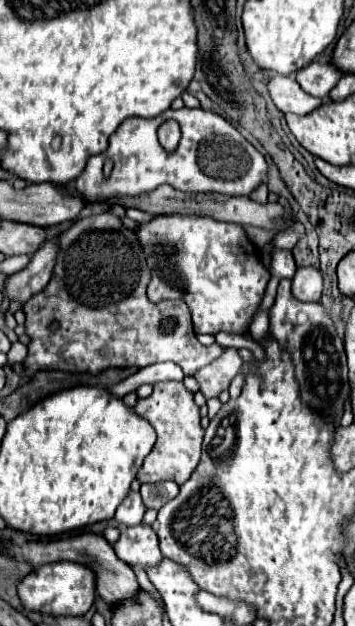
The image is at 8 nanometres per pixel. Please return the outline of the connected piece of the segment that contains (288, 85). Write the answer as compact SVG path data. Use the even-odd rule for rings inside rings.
M282 75L272 77L268 81L268 93L270 93L274 105L282 113L306 115L306 113L314 111L318 105L322 105L322 99L316 99L316 97L310 97L308 93L304 93L300 89L298 81L292 77L282 77Z

